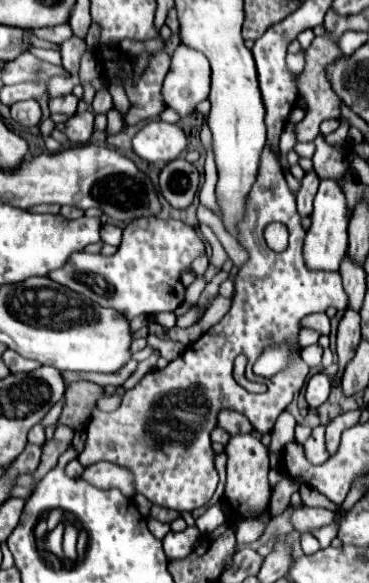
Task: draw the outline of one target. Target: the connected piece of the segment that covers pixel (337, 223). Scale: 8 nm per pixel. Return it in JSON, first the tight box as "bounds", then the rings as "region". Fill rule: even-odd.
{"bounds":[305,178,349,270],"region":[[[333,178],[321,180],[319,192],[315,196],[313,202],[313,212],[311,212],[311,228],[307,230],[307,238],[305,238],[305,262],[309,264],[309,268],[317,270],[339,270],[339,262],[341,258],[347,254],[347,218],[349,208],[347,208],[347,196],[341,188],[341,184]]]}

